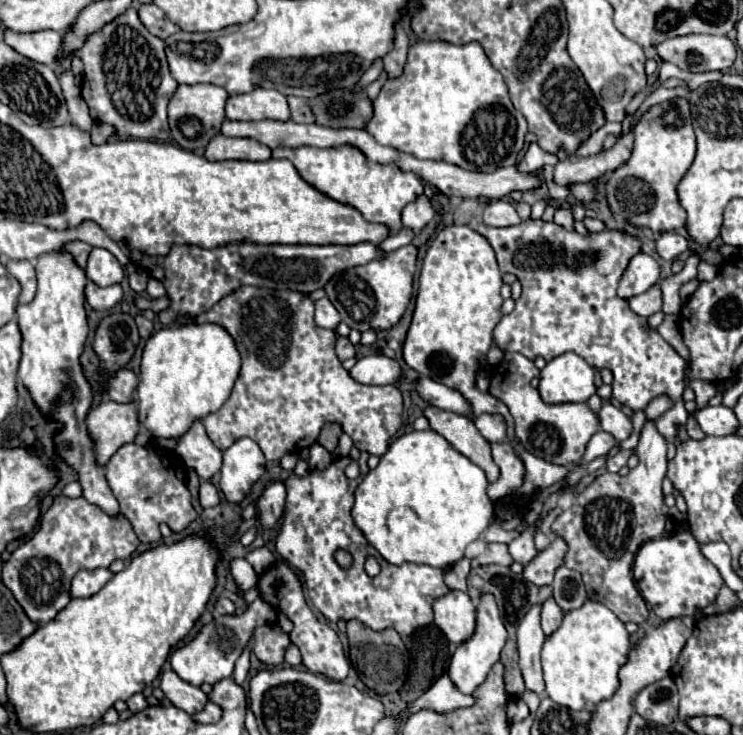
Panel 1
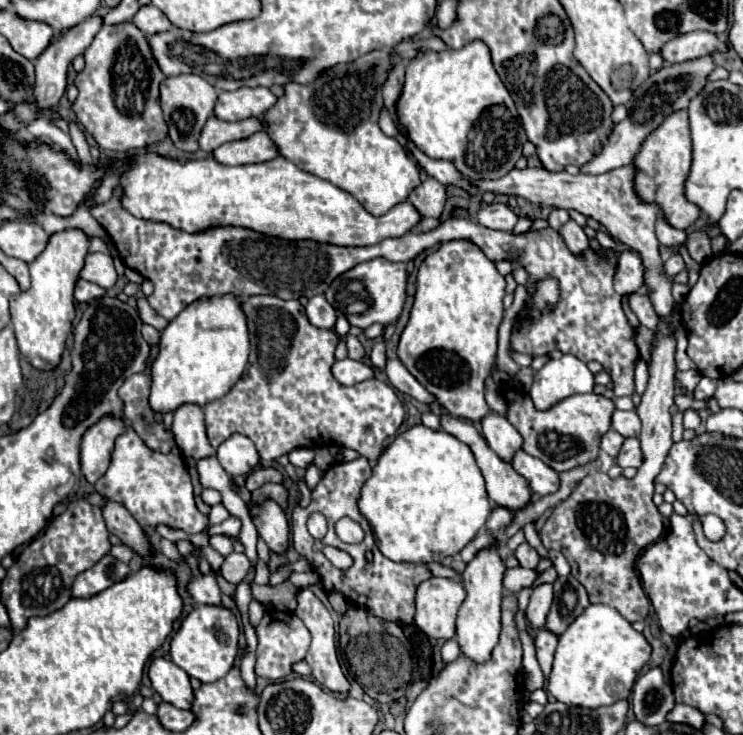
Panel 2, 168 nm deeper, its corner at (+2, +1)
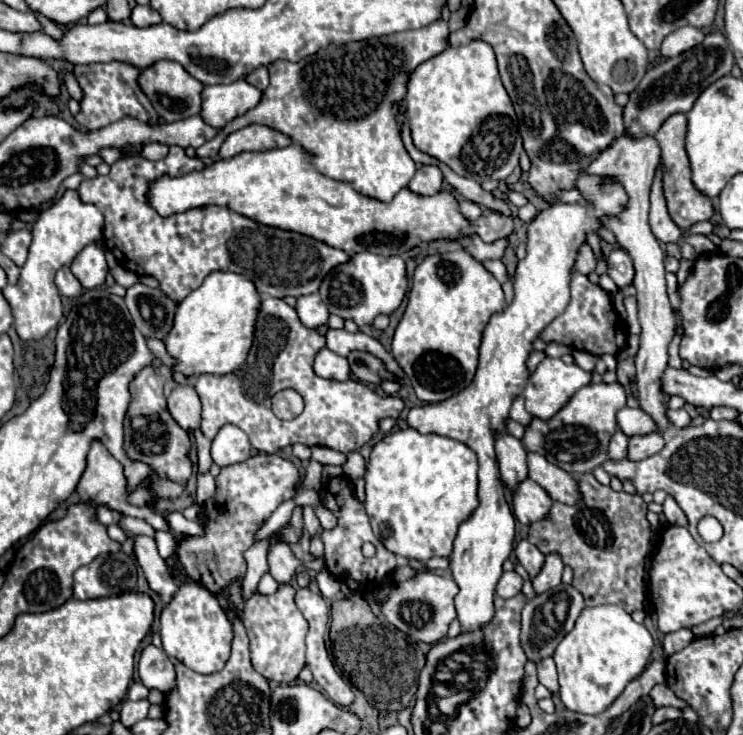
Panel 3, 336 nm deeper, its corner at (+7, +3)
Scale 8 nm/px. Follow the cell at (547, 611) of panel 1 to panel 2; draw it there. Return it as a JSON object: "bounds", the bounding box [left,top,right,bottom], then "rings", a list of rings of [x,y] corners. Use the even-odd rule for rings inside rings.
{"bounds":[536,630,558,676],"rings":[[[540,630],[536,636],[536,658],[540,662],[540,668],[544,672],[544,676],[550,674],[552,670],[552,662],[554,662],[554,652],[556,652],[556,642],[558,638],[554,634],[548,634],[546,630]]]}

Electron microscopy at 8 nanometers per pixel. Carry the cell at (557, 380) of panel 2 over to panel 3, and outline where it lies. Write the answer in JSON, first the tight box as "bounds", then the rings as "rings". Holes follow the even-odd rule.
{"bounds":[523,358,591,420],"rings":[[[545,358],[539,362],[537,370],[529,376],[523,396],[525,396],[525,410],[531,416],[537,416],[541,420],[549,420],[561,406],[567,404],[567,400],[583,386],[591,382],[591,372],[581,370],[577,364],[565,364],[561,358]]]}

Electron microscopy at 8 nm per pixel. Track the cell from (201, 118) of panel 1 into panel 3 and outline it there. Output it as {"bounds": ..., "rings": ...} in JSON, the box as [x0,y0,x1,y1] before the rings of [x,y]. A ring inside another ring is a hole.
{"bounds":[139,60,203,122],"rings":[[[161,60],[157,64],[153,64],[151,68],[145,68],[139,76],[139,84],[143,88],[143,92],[147,94],[147,98],[151,100],[153,108],[157,110],[157,114],[165,120],[165,122],[177,122],[177,120],[185,120],[191,118],[195,114],[201,112],[201,92],[203,92],[203,84],[199,80],[195,80],[181,64],[177,62],[167,62]]]}

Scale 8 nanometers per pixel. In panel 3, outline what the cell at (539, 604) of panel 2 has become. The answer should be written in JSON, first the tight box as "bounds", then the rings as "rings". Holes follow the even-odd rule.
{"bounds":[531,554,563,594],"rings":[[[549,554],[545,558],[541,572],[531,580],[535,594],[543,594],[549,588],[555,588],[555,584],[561,584],[561,572],[563,572],[561,558],[557,554]]]}

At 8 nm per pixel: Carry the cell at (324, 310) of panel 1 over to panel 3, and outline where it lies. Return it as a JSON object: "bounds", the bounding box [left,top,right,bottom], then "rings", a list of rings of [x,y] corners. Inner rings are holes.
{"bounds":[297,294,329,328],"rings":[[[307,294],[307,296],[299,296],[297,298],[297,314],[301,318],[301,322],[307,328],[319,328],[323,324],[327,324],[329,312],[327,306],[323,304],[319,294]]]}

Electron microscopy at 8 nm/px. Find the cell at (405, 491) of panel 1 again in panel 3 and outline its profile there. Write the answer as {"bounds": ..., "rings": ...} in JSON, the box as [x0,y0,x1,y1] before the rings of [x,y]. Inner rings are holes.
{"bounds":[365,428,479,562],"rings":[[[415,428],[397,430],[389,432],[373,446],[365,472],[365,512],[371,518],[375,536],[379,536],[389,552],[409,560],[427,562],[433,556],[451,554],[459,524],[465,522],[479,506],[477,484],[477,456],[469,446],[439,434],[419,434]]]}

